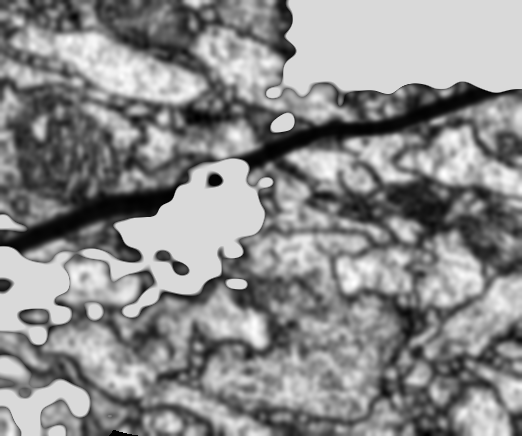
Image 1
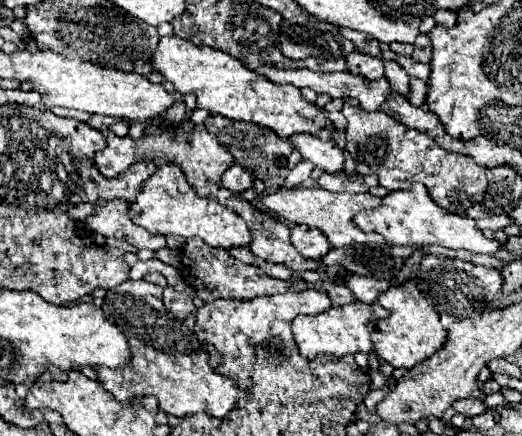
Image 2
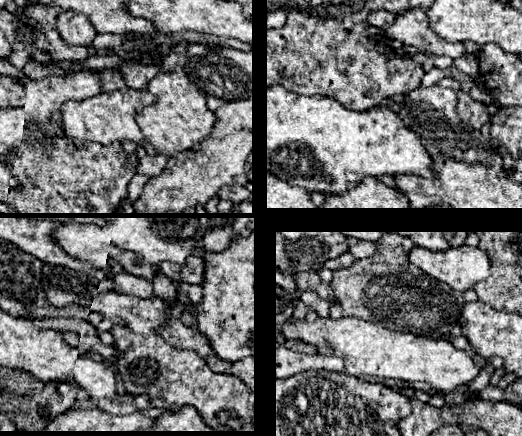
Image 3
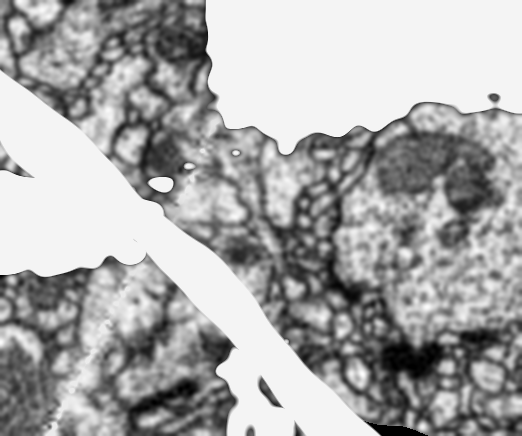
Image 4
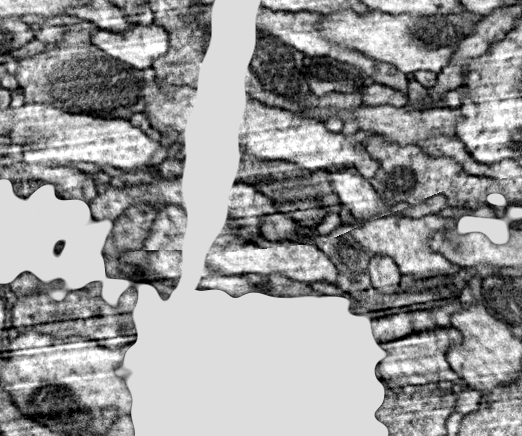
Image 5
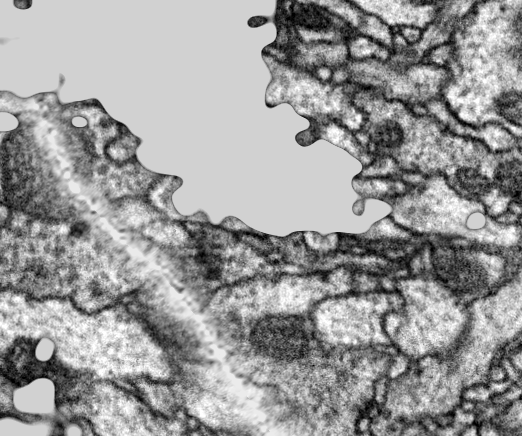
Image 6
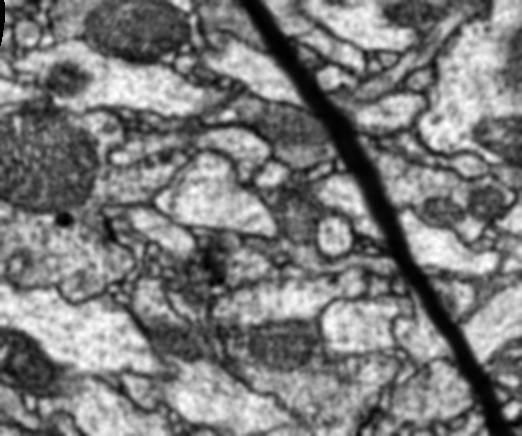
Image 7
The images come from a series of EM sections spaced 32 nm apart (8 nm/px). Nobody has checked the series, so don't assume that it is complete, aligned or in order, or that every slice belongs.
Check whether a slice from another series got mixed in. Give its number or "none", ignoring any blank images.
4

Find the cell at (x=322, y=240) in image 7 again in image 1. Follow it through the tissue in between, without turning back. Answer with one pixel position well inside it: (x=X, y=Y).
(x=359, y=180)

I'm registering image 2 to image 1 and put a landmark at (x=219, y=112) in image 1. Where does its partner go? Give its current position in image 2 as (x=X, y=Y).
(x=178, y=119)

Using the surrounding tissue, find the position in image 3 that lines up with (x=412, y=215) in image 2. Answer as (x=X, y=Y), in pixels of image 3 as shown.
(x=178, y=0)

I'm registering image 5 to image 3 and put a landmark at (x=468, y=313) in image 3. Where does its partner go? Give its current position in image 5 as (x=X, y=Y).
(x=145, y=89)

